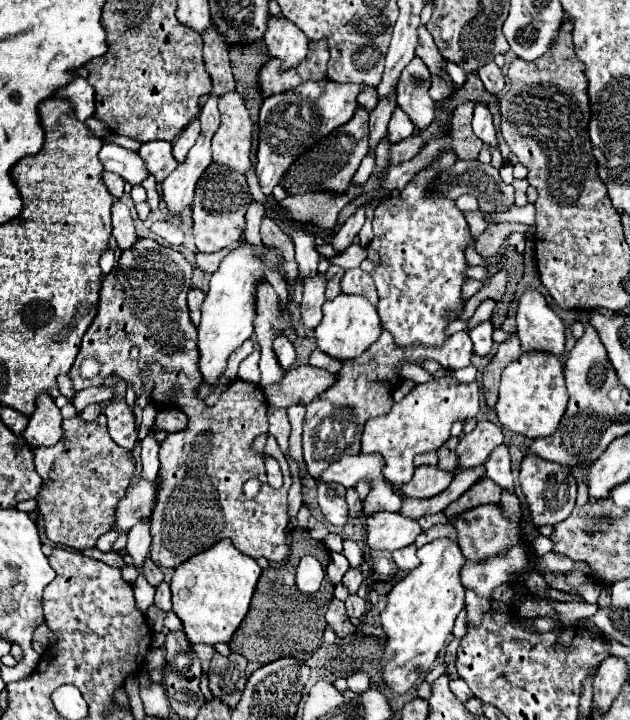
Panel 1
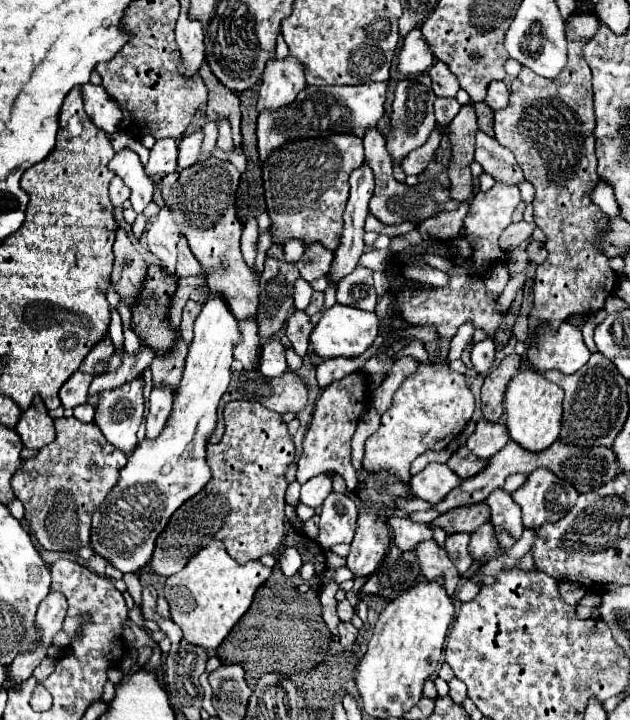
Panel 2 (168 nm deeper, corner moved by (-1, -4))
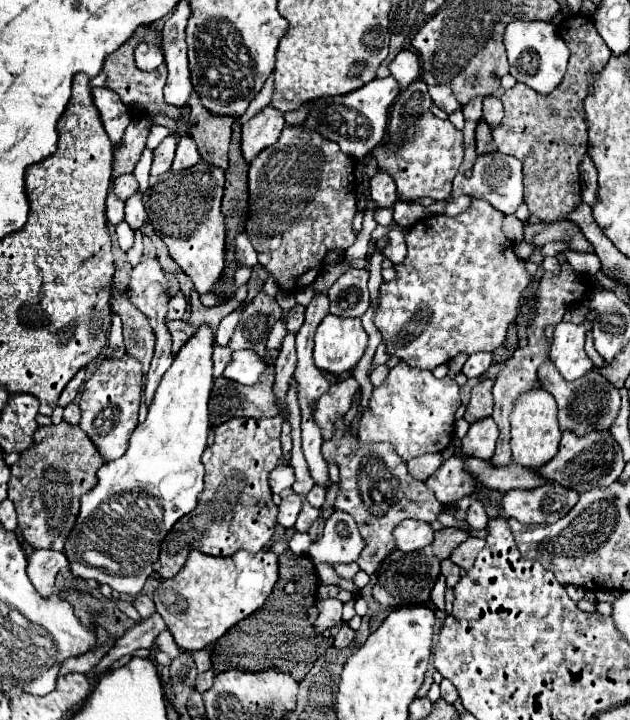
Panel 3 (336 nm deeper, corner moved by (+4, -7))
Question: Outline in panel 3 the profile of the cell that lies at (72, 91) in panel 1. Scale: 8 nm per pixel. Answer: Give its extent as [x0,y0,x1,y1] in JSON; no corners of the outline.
[93,87,131,143]

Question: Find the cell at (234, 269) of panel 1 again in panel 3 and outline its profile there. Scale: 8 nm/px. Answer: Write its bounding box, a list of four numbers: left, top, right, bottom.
[63,325,213,595]

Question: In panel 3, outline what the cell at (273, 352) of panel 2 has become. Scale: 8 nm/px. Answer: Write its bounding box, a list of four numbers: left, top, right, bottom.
[223,351,267,385]

